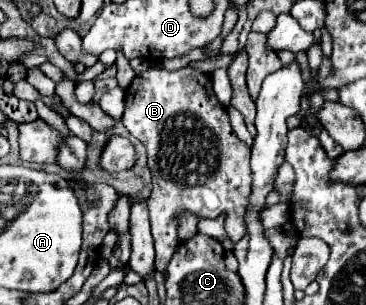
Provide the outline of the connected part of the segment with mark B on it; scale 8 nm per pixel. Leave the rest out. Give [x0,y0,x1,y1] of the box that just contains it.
[122,66,252,272]

